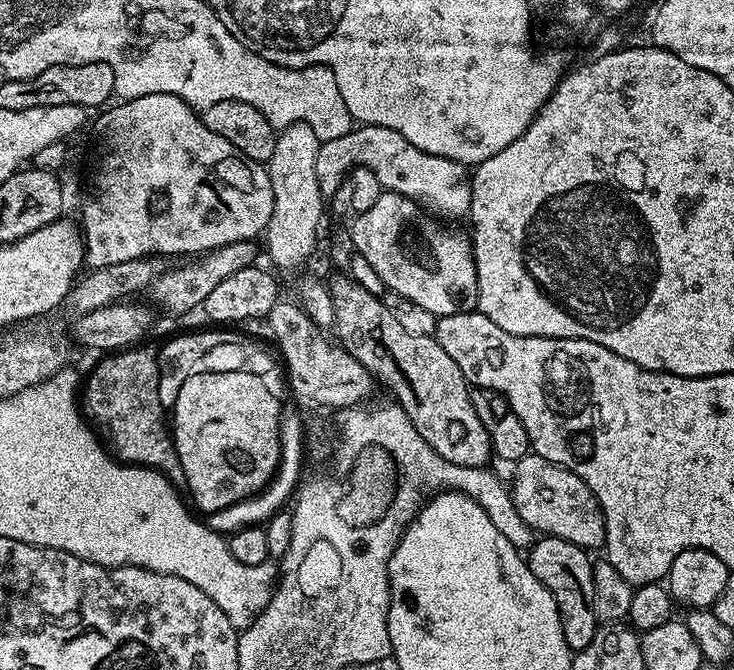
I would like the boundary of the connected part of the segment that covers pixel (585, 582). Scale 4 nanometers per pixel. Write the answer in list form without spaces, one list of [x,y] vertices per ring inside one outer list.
[[[541,535],[526,552],[526,559],[534,578],[538,578],[538,582],[542,582],[546,590],[550,590],[558,606],[562,634],[566,638],[566,646],[571,648],[573,653],[586,650],[586,646],[590,646],[590,641],[594,638],[598,627],[594,614],[593,561],[588,560],[588,556],[589,553],[574,542],[545,535]]]

